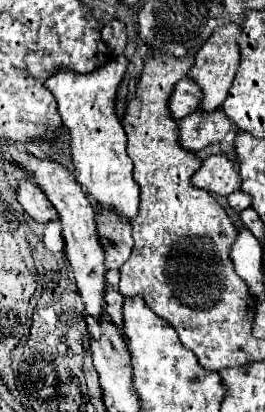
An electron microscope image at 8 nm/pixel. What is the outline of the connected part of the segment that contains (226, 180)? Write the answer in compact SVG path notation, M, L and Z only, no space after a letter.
M213 154L209 156L203 166L193 174L191 178L193 186L229 196L231 192L237 192L241 188L241 176L235 164L225 154Z

